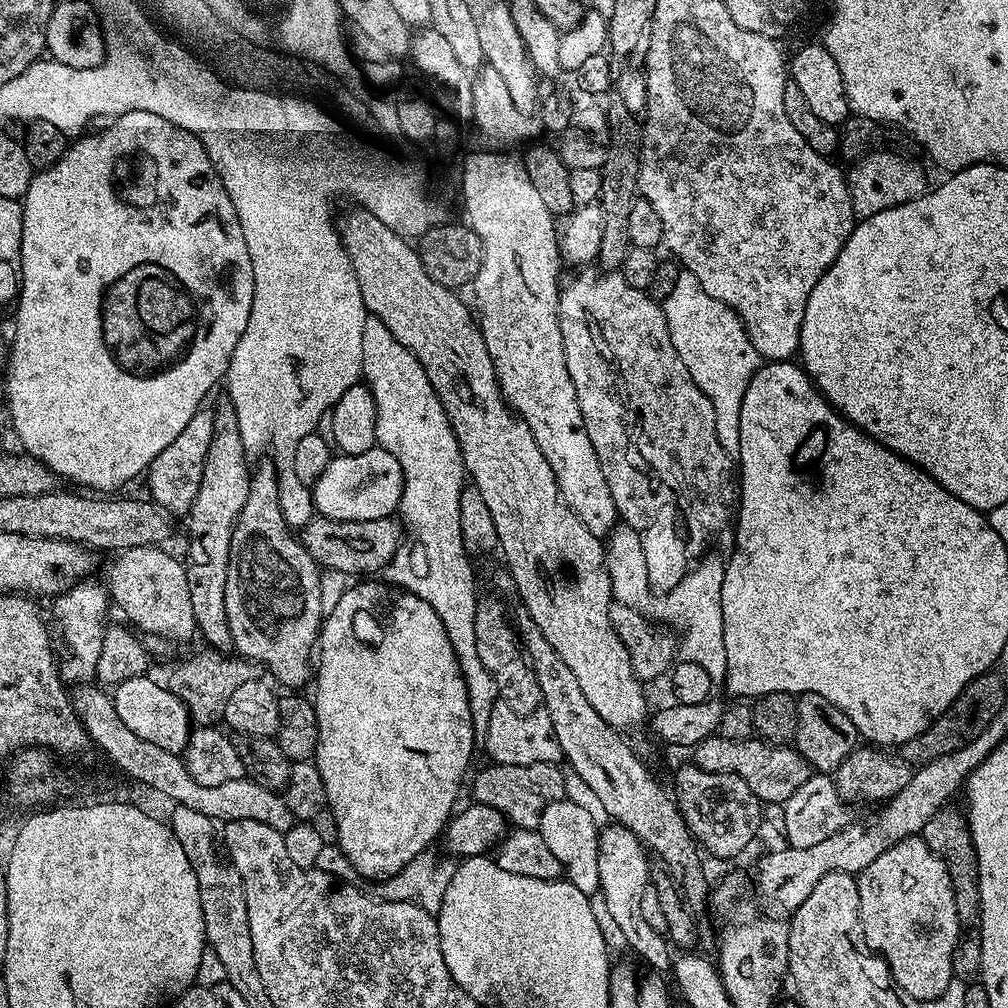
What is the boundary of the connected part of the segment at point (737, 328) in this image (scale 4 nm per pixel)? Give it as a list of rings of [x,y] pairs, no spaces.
[[[681,271],[678,282],[674,282],[674,290],[662,301],[662,307],[674,350],[684,357],[690,378],[694,378],[702,394],[706,394],[714,406],[718,442],[722,442],[729,454],[739,453],[742,398],[746,386],[750,386],[750,378],[754,378],[757,368],[761,367],[758,350],[754,350],[736,311],[718,302],[718,298],[710,298],[694,274]]]

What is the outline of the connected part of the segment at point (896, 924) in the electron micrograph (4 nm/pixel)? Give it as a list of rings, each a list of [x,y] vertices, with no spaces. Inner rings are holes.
[[[919,835],[908,836],[890,846],[890,850],[878,854],[878,858],[874,858],[874,862],[870,862],[870,866],[859,873],[856,885],[864,944],[882,957],[896,987],[919,1001],[936,999],[942,995],[953,978],[952,955],[960,937],[960,919],[944,859],[934,854]]]

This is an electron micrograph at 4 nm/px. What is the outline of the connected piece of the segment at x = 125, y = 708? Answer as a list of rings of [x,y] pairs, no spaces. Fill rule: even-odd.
[[[151,675],[132,676],[121,684],[115,685],[111,693],[112,705],[118,712],[118,718],[126,722],[129,730],[134,730],[138,738],[146,738],[146,742],[154,742],[154,746],[162,746],[162,750],[183,753],[187,746],[188,736],[193,732],[188,708],[178,699],[172,689],[151,680]]]

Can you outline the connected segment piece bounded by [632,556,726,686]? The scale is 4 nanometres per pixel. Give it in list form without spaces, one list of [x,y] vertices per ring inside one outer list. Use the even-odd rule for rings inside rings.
[[[708,556],[702,559],[696,566],[695,564],[687,571],[682,581],[673,590],[665,593],[664,600],[666,606],[648,605],[652,598],[651,589],[636,592],[632,596],[632,608],[643,609],[649,619],[664,622],[660,620],[674,620],[677,618],[680,622],[686,622],[689,626],[685,630],[684,636],[681,635],[678,644],[678,656],[680,660],[694,662],[695,665],[702,667],[706,674],[710,675],[713,685],[721,685],[726,672],[726,648],[725,635],[722,634],[722,582],[725,581],[725,561],[716,556]]]

